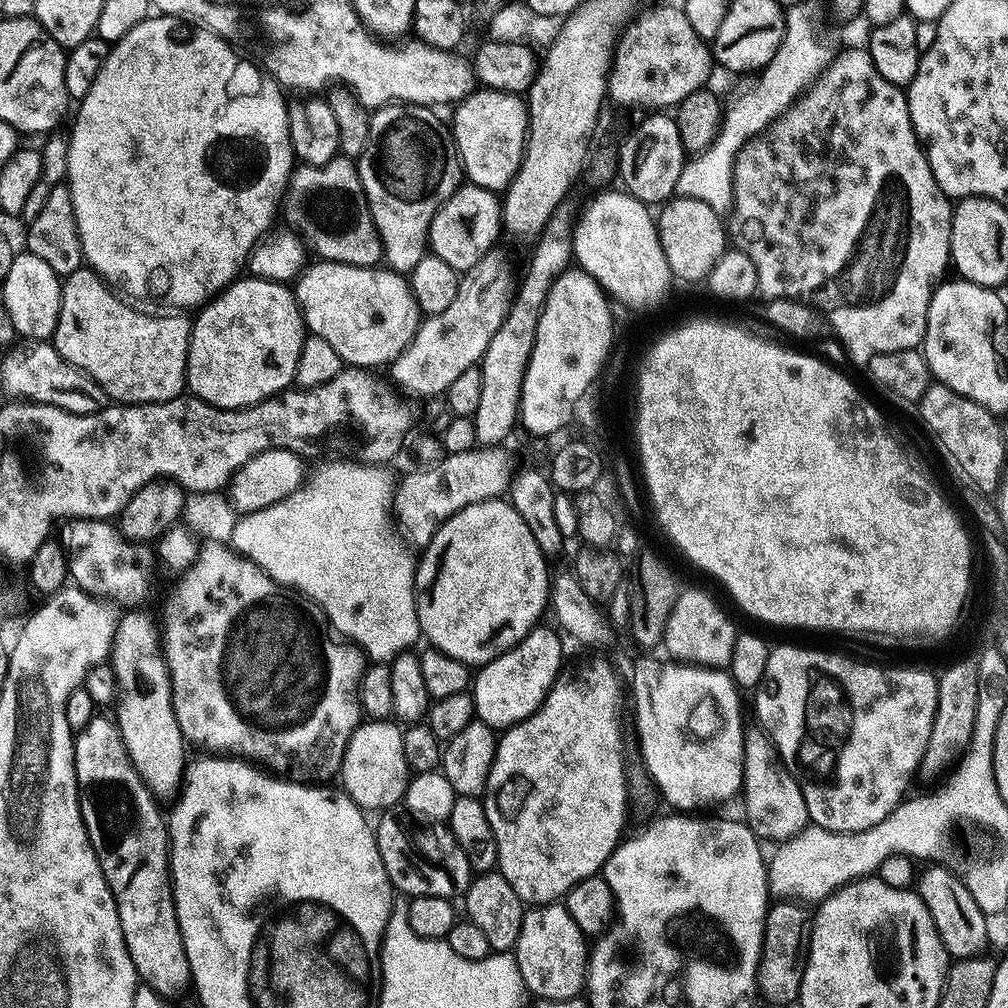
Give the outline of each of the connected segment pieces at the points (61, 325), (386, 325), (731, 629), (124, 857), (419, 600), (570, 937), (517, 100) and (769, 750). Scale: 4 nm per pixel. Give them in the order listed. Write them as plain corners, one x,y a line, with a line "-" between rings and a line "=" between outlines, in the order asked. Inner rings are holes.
82,266
74,270
74,274
63,277
60,289
60,317
54,337
58,354
66,363
88,375
93,385
97,389
101,388
112,399
109,401
117,405
165,404
168,400
175,400
186,388
192,320
184,317
187,316
184,314
147,316
144,312
135,312
131,307
135,308
121,299
87,266
=
332,260
315,263
309,263
294,284
307,331
326,338
345,365
360,370
375,364
391,365
404,353
422,323
411,283
391,270
376,272
380,270
375,267
359,268
353,264
335,264
=
685,587
676,597
670,616
666,622
663,651
668,651
673,661
698,668
715,668
724,670
732,663
734,642
738,628
732,625
732,620
716,605
712,596
699,592
696,588
=
103,714
93,716
86,730
75,733
76,745
76,785
80,791
80,813
96,851
102,874
116,899
122,934
126,950
134,962
137,977
145,985
153,988
163,998
176,996
185,987
189,987
192,975
186,958
186,946
178,926
176,903
172,897
170,879
170,841
165,817
156,809
157,801
151,792
141,783
140,776
130,762
128,752
120,738
115,723
-
96,784
112,784
105,792
96,792
-
107,816
112,816
112,828
108,828
=
504,498
483,500
474,505
468,505
464,509
450,516
440,526
440,529
432,536
428,547
419,553
416,565
416,613
418,614
418,626
420,635
431,647
437,648
442,654
450,654
450,658
458,658
458,662
469,666
483,666
489,664
494,658
498,658
503,652
509,652
519,640
526,638
533,628
541,623
540,615
546,612
550,604
550,575
548,576
548,564
544,551
534,542
534,534
530,534
530,528
518,514
518,510
512,503
=
563,903
541,904
525,911
514,955
524,987
531,995
533,992
544,1000
572,1000
585,991
590,944
=
492,88
477,90
455,105
456,112
450,119
452,137
456,139
456,148
461,153
460,162
464,165
464,175
471,183
480,188
489,188
500,194
507,189
508,183
516,177
517,170
526,151
528,138
528,106
517,93
495,92
=
759,727
745,731
742,736
744,771
742,775
742,797
746,823
761,841
776,840
783,842
791,836
809,827
806,802
802,798
800,783
788,771
780,759
776,745
768,739
-
748,815
748,816
747,816

